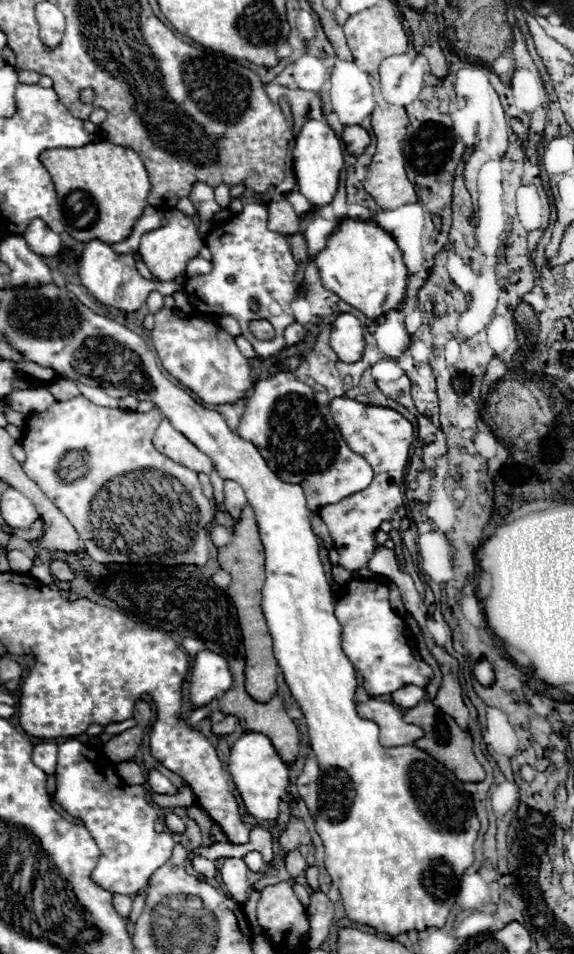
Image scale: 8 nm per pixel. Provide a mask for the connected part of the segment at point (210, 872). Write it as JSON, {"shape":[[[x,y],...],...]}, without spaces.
{"shape":[[[192,857],[192,867],[196,873],[204,875],[206,879],[214,879],[216,873],[218,873],[218,867],[214,861],[206,859],[206,857]]]}

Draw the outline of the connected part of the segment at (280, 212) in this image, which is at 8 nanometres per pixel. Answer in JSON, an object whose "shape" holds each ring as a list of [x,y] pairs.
{"shape":[[[282,199],[282,201],[272,201],[268,205],[268,229],[276,231],[280,235],[294,235],[298,233],[300,217],[294,213],[292,205]]]}

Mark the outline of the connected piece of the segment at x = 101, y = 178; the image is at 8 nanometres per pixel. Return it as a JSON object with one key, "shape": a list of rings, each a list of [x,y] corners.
{"shape":[[[98,141],[78,149],[48,149],[40,159],[56,185],[66,233],[82,243],[92,239],[120,243],[130,237],[136,221],[144,213],[150,191],[148,173],[136,151]]]}

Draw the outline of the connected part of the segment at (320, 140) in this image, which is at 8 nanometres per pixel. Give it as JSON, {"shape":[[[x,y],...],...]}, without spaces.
{"shape":[[[308,119],[302,127],[302,131],[296,137],[294,147],[294,173],[296,173],[296,189],[308,199],[312,207],[324,207],[328,205],[336,191],[338,191],[338,177],[344,167],[342,147],[334,131],[328,127],[326,121]]]}

